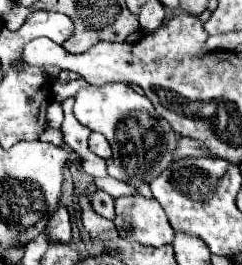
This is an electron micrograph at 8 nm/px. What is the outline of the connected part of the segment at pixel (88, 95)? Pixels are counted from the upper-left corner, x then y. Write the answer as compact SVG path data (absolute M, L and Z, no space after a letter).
M115 81L99 87L87 83L77 91L73 111L81 125L105 135L111 143L113 157L107 165L107 173L111 177L139 187L141 183L151 183L151 179L169 167L169 155L177 143L177 133L157 115L151 101L135 93L127 83Z

